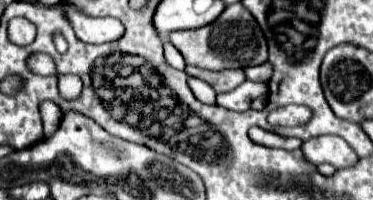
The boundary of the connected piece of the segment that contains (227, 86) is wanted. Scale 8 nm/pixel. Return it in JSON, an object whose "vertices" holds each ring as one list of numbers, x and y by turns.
{"vertices":[[187,66,185,72,187,72,189,76,195,76,195,78,201,78,201,80,209,82,217,94,219,94,219,92,229,92,229,90,233,90,233,88,237,88,239,84,245,82,245,72,243,72,241,68,237,68,237,70,227,68,227,70,213,72,213,70,197,68,197,66]]}

